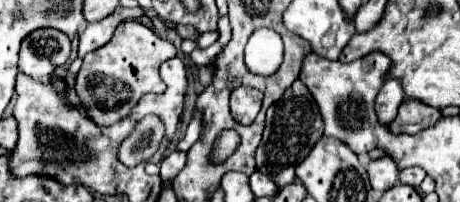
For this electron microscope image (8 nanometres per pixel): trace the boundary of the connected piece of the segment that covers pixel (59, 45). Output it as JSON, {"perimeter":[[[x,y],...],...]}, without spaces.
{"perimeter":[[[53,28],[33,30],[21,42],[19,70],[31,78],[49,78],[55,68],[63,66],[71,54],[71,40]]]}

